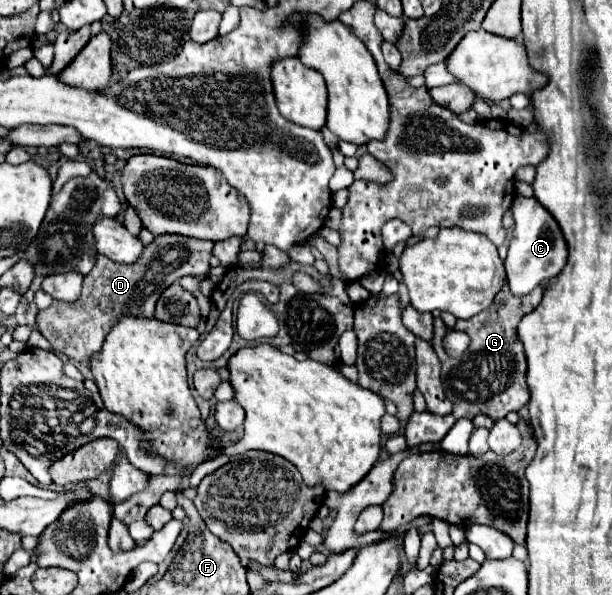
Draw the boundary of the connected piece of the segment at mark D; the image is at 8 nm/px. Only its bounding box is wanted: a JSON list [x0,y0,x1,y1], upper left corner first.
[36,234,212,364]

